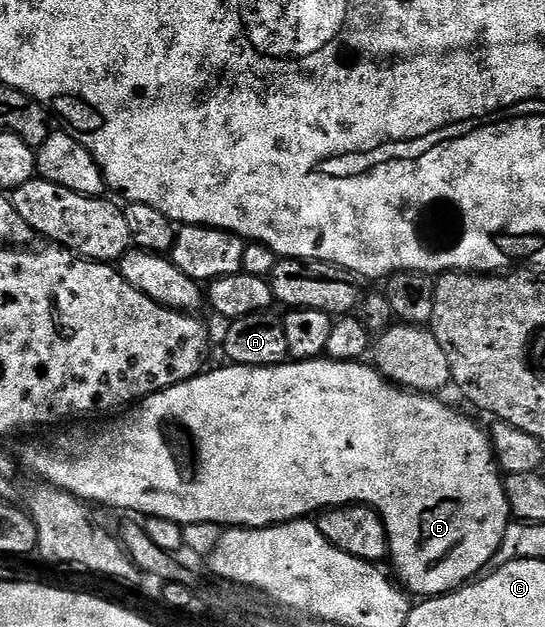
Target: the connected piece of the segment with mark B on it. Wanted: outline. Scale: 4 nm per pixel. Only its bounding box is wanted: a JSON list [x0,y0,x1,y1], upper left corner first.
[24,357,510,597]

